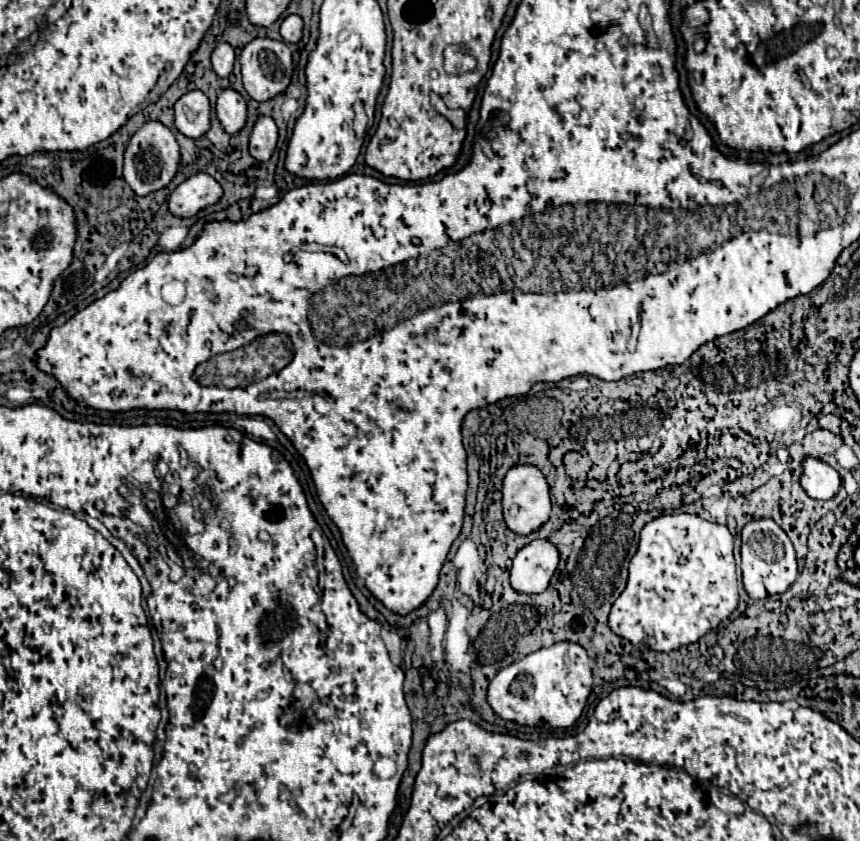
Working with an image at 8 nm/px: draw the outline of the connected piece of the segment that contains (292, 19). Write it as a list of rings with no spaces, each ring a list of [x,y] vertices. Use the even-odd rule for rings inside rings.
[[[298,15],[286,17],[280,25],[280,35],[286,43],[298,43],[302,39],[302,31],[304,31],[304,21]]]

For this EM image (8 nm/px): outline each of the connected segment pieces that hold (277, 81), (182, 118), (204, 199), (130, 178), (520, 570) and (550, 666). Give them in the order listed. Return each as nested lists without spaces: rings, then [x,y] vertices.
[[[254,39],[252,43],[248,43],[242,49],[240,55],[240,63],[242,63],[242,81],[244,81],[244,89],[248,91],[248,95],[256,101],[270,101],[278,95],[282,95],[292,79],[294,73],[294,65],[292,65],[292,53],[288,49],[288,45],[284,41],[274,41],[274,39]]]
[[[188,91],[174,105],[176,129],[190,137],[198,139],[210,131],[210,101],[202,91]]]
[[[196,173],[184,183],[180,183],[168,199],[170,213],[182,219],[194,217],[198,211],[216,205],[222,199],[224,191],[220,183],[208,173]]]
[[[148,121],[140,131],[136,131],[126,147],[124,155],[124,181],[130,185],[130,189],[146,197],[154,191],[164,189],[178,173],[178,163],[180,163],[180,145],[174,137],[174,133],[164,127],[158,121]]]
[[[534,539],[516,553],[510,583],[520,593],[540,593],[548,587],[558,563],[558,547],[548,539]]]
[[[560,641],[500,669],[488,685],[488,703],[508,721],[522,725],[546,723],[550,727],[570,727],[582,715],[590,691],[592,667],[586,649],[578,643]]]

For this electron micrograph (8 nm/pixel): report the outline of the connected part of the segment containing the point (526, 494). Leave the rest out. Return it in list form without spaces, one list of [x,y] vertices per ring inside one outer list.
[[[514,465],[506,477],[504,477],[504,487],[502,487],[502,507],[504,507],[504,521],[506,525],[518,533],[518,535],[528,535],[536,531],[542,523],[548,521],[550,517],[550,485],[546,481],[546,475],[536,467],[536,465]]]

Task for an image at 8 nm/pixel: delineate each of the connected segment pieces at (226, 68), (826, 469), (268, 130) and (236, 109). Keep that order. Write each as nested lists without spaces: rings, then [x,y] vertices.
[[[220,43],[212,53],[212,67],[218,77],[228,77],[234,69],[234,61],[236,61],[234,49],[228,43]]]
[[[804,457],[800,485],[812,499],[832,499],[840,489],[840,475],[816,457]]]
[[[260,117],[250,135],[250,155],[266,163],[278,143],[278,127],[272,117]]]
[[[224,89],[218,95],[216,115],[218,115],[222,127],[226,129],[226,133],[230,133],[230,135],[240,133],[244,129],[246,117],[248,117],[248,107],[246,107],[244,97],[240,93],[236,93],[234,89]]]

